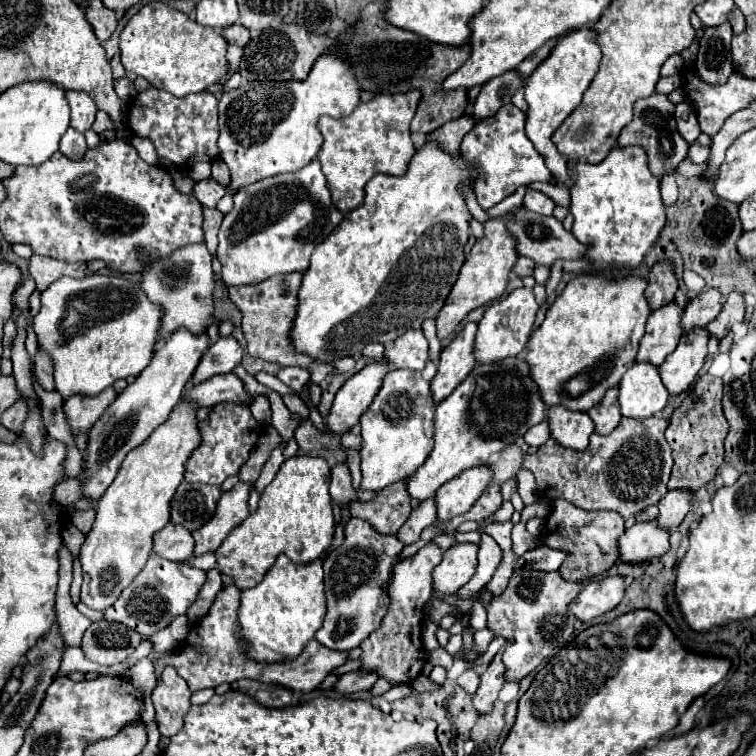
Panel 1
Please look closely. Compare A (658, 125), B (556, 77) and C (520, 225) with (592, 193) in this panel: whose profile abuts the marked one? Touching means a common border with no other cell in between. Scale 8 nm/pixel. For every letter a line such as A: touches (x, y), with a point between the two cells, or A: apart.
A: touches (646, 155)
B: touches (573, 183)
C: touches (581, 242)

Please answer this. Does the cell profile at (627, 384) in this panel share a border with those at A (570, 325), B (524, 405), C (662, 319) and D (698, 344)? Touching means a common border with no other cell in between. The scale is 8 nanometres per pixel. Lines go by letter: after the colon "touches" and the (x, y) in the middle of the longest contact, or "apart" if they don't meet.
A: touches (624, 373)
B: apart
C: touches (647, 362)
D: touches (662, 382)

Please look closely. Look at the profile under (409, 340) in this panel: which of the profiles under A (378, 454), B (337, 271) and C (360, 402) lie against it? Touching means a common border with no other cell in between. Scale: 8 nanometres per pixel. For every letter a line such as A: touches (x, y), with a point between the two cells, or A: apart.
A: touches (410, 369)
B: touches (402, 334)
C: touches (387, 362)

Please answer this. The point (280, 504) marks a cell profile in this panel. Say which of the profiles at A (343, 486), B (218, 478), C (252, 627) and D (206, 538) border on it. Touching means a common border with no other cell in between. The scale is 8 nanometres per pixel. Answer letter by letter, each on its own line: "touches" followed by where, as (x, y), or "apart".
A: touches (329, 485)
B: apart
C: touches (274, 562)
D: touches (231, 531)

